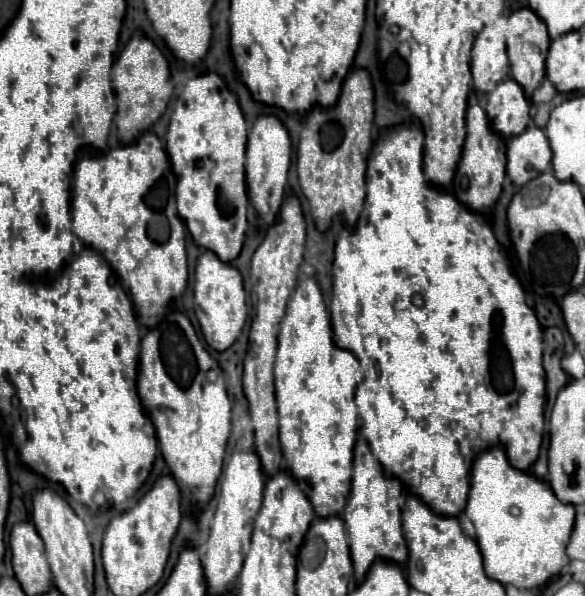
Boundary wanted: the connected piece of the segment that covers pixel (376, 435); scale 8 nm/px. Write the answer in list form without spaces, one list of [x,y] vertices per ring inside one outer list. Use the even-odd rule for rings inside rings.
[[[398,126],[384,134],[374,146],[367,162],[366,204],[356,222],[354,232],[342,228],[336,242],[334,258],[334,288],[330,302],[334,344],[338,348],[350,350],[364,372],[364,378],[356,390],[356,404],[360,416],[360,430],[368,438],[368,446],[378,458],[386,478],[398,478],[408,492],[418,496],[440,516],[460,516],[468,500],[468,472],[472,468],[474,456],[492,448],[502,446],[508,462],[522,472],[528,472],[532,462],[538,458],[542,446],[542,428],[544,428],[544,405],[547,397],[546,376],[542,368],[542,326],[536,314],[524,302],[524,290],[520,282],[510,274],[502,256],[500,244],[496,242],[492,228],[486,216],[470,212],[464,208],[452,194],[440,190],[424,180],[422,174],[422,128]]]

